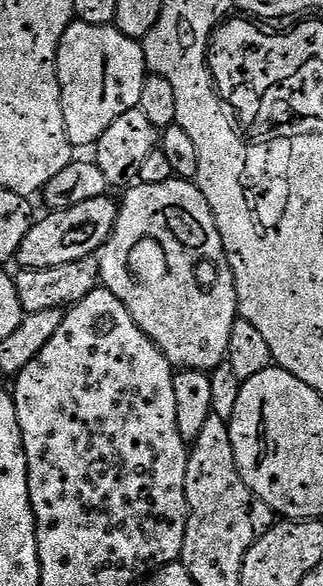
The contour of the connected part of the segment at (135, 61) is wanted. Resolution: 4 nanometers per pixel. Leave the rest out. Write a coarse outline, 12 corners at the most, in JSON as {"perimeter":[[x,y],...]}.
{"perimeter":[[72,20],[57,78],[72,149],[139,107],[140,41]]}

